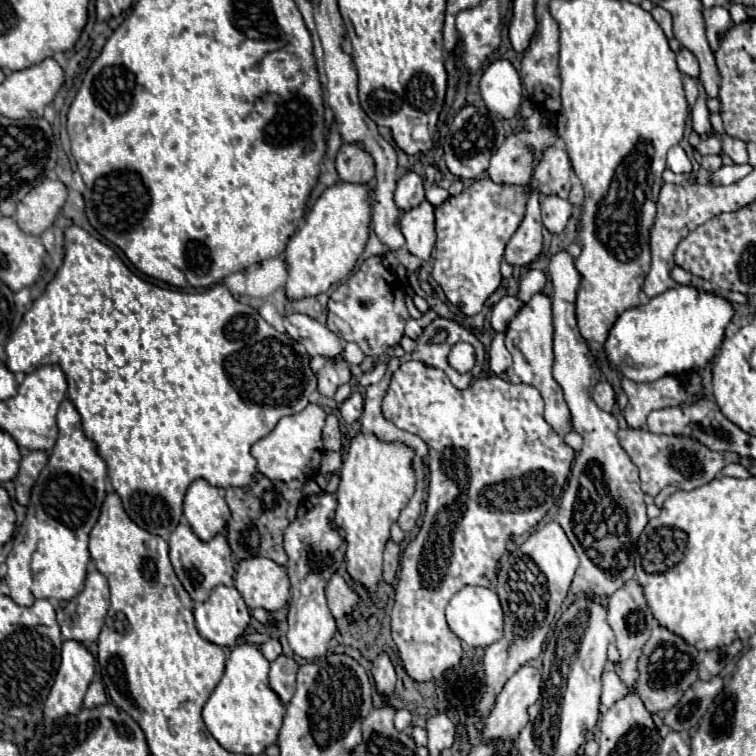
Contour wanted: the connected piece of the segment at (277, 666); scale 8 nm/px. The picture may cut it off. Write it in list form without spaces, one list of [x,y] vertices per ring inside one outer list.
[[[280,655],[270,663],[270,687],[278,693],[280,701],[286,705],[296,691],[298,663],[292,657]]]

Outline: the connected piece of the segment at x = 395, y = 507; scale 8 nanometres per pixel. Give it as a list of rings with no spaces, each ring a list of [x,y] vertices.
[[[360,431],[352,437],[340,469],[342,481],[336,491],[338,509],[334,523],[346,531],[346,563],[350,577],[370,591],[374,591],[382,579],[382,551],[390,539],[390,525],[398,519],[416,487],[412,459],[412,447],[400,441],[382,443],[376,435]]]

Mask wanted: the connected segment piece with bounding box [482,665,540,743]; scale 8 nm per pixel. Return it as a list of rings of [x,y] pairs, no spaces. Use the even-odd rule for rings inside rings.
[[[520,667],[504,685],[504,689],[500,691],[500,695],[496,697],[494,709],[490,711],[490,715],[486,717],[484,729],[482,729],[482,743],[492,743],[496,739],[502,741],[516,741],[518,733],[522,731],[522,727],[528,723],[528,707],[532,703],[536,703],[536,699],[540,697],[540,673],[534,667]]]

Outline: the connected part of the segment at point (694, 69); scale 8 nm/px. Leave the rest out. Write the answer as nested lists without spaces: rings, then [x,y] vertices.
[[[682,49],[682,51],[678,51],[678,67],[680,67],[680,71],[684,73],[684,75],[688,75],[688,77],[698,77],[700,75],[700,65],[698,65],[698,59],[688,51],[688,49]]]

